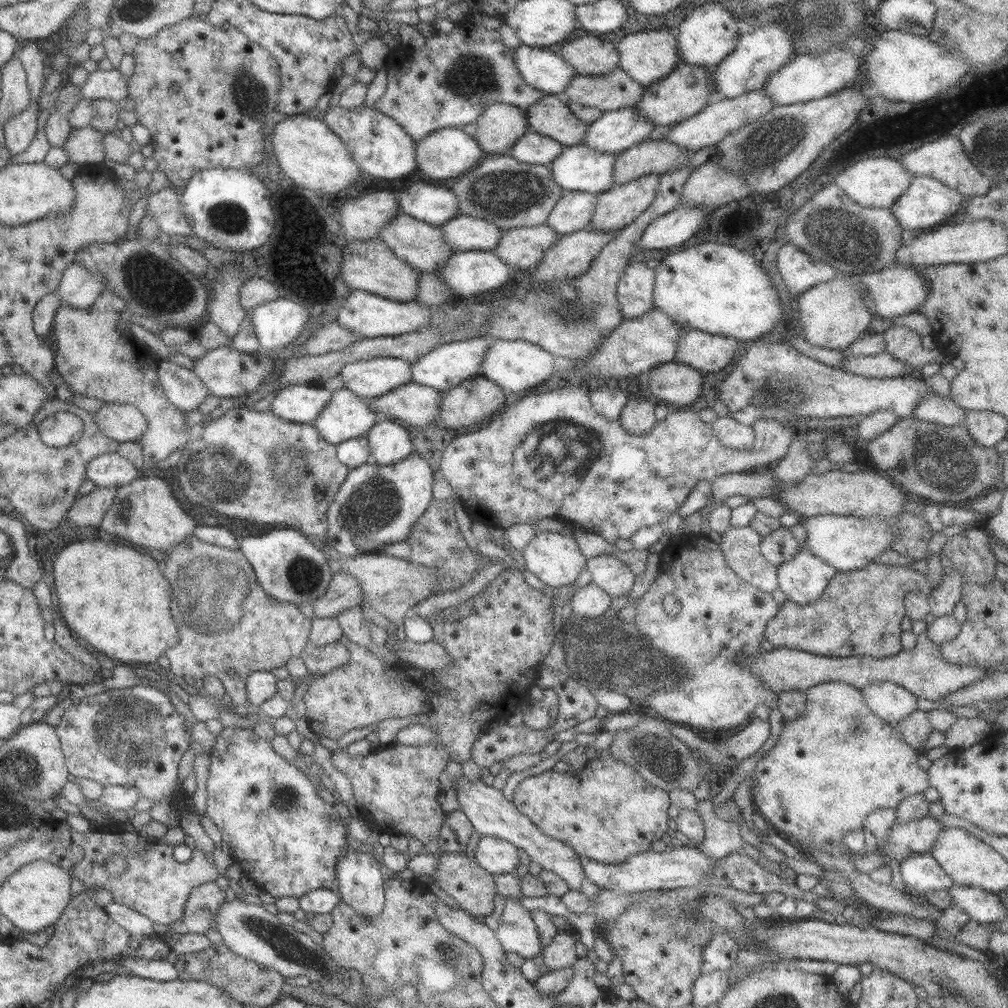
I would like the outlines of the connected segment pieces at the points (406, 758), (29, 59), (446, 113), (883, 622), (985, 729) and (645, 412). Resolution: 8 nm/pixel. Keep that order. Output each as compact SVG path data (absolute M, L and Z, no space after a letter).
M427 742L421 746L397 743L366 756L353 757L341 748L330 753L331 764L349 780L357 806L372 814L373 824L379 833L402 834L408 840L419 840L423 845L437 838L439 827L446 817L437 802L442 792L437 778L449 760L445 747L437 742Z
M35 41L21 42L18 49L18 57L26 72L26 83L31 101L38 101L42 94L42 86L45 80L43 68L45 68L47 55L35 44Z
M464 22L455 24L450 32L438 32L435 36L426 38L424 45L419 49L398 44L390 50L384 61L384 67L387 74L386 89L372 108L395 120L405 130L405 134L415 142L425 139L429 133L439 128L473 125L479 114L490 104L503 103L525 110L530 104L546 95L529 86L521 78L514 63L514 49L503 45L496 29L473 26Z
M872 561L859 570L836 571L821 597L815 602L799 606L795 602L785 600L779 606L775 617L765 624L765 639L774 648L785 647L817 656L867 656L874 658L897 656L898 652L902 651L900 623L902 618L906 616L904 596L909 592L915 592L915 590L927 596L933 589L934 586L929 586L926 574L921 575L905 565L883 565L877 561Z
M981 717L957 718L949 731L943 732L943 746L951 748L970 748L984 740L995 730L994 726Z
M629 397L627 404L621 408L618 421L620 425L632 435L647 433L655 424L655 404L644 399Z

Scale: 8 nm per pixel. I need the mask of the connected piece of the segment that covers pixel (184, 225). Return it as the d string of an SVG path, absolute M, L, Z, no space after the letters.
M169 187L147 196L145 215L155 219L159 230L174 239L182 240L192 235L192 228L180 213L179 193Z

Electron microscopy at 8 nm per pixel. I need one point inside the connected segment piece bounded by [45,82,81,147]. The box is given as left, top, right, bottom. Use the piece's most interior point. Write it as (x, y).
(57, 129)

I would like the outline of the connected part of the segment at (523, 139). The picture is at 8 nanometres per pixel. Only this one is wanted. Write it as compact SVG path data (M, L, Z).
M528 130L517 139L508 154L511 158L525 164L547 166L561 155L563 148L559 142Z

